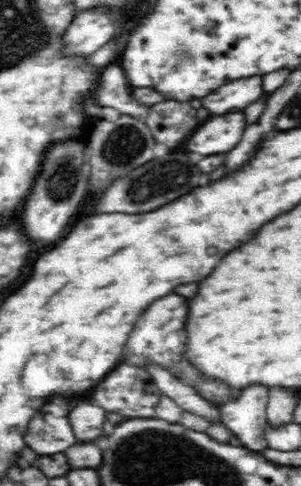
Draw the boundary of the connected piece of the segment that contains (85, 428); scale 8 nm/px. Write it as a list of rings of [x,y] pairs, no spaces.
[[[87,402],[77,404],[71,412],[69,412],[69,422],[71,428],[77,436],[77,440],[95,440],[97,436],[105,434],[103,432],[103,424],[105,424],[105,410]]]

